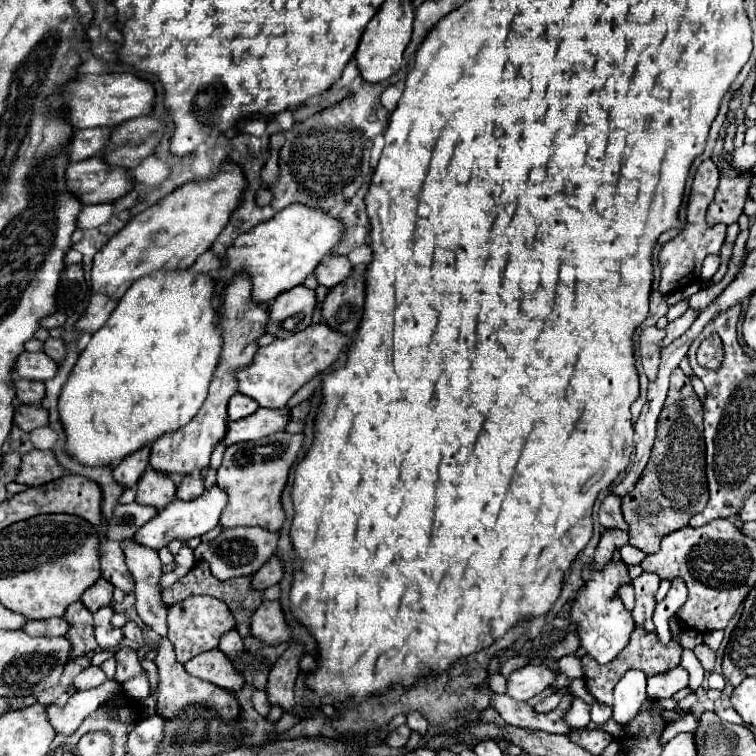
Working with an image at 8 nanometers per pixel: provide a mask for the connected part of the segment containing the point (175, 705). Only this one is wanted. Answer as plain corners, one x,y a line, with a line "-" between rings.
162,639
158,649
156,649
156,667
158,667
158,677
160,677
160,683
158,683
158,689
156,689
156,697
158,697
158,715
162,717
174,717
178,713
178,709
190,705
190,703
204,703
208,705
220,719
224,721
232,721
238,717
238,703
236,699
232,697
230,691
222,689
222,687
216,687
212,683
206,683
202,679
194,679
192,675
188,675
184,671
184,667
176,661
174,657
174,647
170,647
170,641
168,639

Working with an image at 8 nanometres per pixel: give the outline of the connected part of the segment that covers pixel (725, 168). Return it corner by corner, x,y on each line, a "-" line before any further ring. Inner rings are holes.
722,149
720,153
720,185
714,195
714,203
708,207
708,219
712,223
732,225
738,221
744,209
748,185
752,179
752,169
740,171
732,167
732,155

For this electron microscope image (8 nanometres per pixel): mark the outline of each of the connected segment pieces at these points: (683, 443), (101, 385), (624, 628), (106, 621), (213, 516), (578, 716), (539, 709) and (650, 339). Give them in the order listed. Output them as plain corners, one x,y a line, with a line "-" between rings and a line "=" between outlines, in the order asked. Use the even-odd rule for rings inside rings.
677,368
671,377
668,397
658,419
656,441
650,461
634,491
622,499
622,513
630,525
630,545
644,551
658,551
658,543
670,531
686,527
690,517
706,505
706,447
702,435
702,403
690,379
=
186,269
186,271
154,271
154,275
146,275
146,277
138,279
126,291
126,295
118,301
116,309
108,317
108,321
96,331
96,335
92,335
88,347
78,357
68,381
62,387
60,399
58,399
58,415
60,415
60,423
64,427
64,433
66,433
64,449
72,459
76,459
80,465
86,465
86,467
112,467
118,461
122,461
124,457
132,455
134,451
138,451
142,447
150,447
158,437
184,427
198,413
198,409
202,407
202,403
208,395
208,385
210,385
214,367
218,363
220,345
222,345
222,337
220,337
220,331
218,331
218,307
214,307
214,297
216,297
216,283
206,275
194,273
192,269
=
610,561
608,567
602,571
594,571
590,567
584,569
584,587
578,593
578,599
572,607
572,621
578,623
578,635
580,643
590,653
598,663
610,663
612,659
618,657
618,653
628,645
630,635
634,631
634,619
630,611
622,605
622,601
616,597
618,587
630,583
628,569
626,565
=
102,607
94,613
94,637
98,641
100,651
112,651
114,647
118,647
124,639
122,629
114,629
110,623
110,617
114,615
114,607
=
212,487
208,491
204,491
198,499
194,501
180,501
180,499
174,499
166,509
158,511
158,515
154,519
150,519
144,527
140,527
136,531
136,535
132,537
138,545
144,545
144,547
150,547
154,551
160,551
162,547
166,547
172,539
178,539
178,541
188,541
192,537
200,537
204,535
206,531
214,529
218,525
218,519
220,519
220,511
222,507
226,505
226,495
222,493
220,487
=
574,697
574,707
570,707
570,715
566,715
566,719
570,719
570,725
576,729
586,729
590,723
590,705
=
560,689
558,693
550,695
548,699
544,699
544,701
540,701
540,703
536,703
536,705
534,705
534,711
536,711
536,713
548,713
548,711
552,711
552,709
560,703
560,699
562,699
562,695
564,695
566,691
568,691
568,689
=
646,327
640,335
640,361
644,367
644,373
650,381
656,379
658,373
658,363
660,363
660,349
662,349
662,339
666,337
664,329
658,327

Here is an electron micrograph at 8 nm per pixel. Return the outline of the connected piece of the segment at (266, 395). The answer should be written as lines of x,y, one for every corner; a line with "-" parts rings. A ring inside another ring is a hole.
324,323
310,325
306,331
300,331
290,339
274,339
270,345
256,351
250,365
236,371
238,391
252,397
260,407
282,409
302,385
306,385
316,373
326,371
340,357
348,341
350,337
330,331
330,327
326,327

